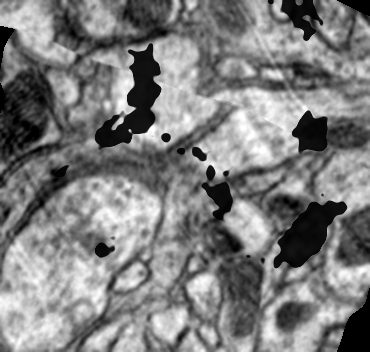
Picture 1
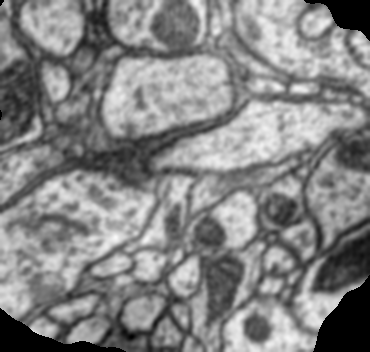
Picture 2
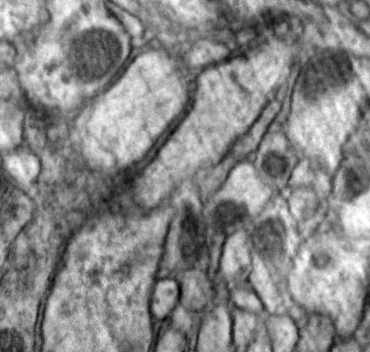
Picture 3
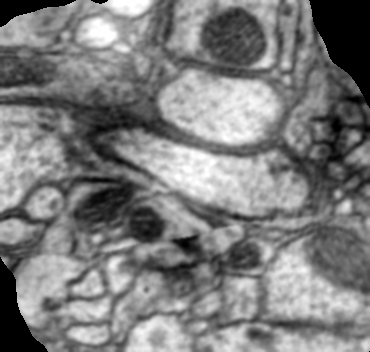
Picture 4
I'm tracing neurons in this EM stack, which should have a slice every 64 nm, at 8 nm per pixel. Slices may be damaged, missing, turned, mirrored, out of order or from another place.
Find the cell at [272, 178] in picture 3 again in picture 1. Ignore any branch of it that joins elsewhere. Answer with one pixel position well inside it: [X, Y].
[289, 202]

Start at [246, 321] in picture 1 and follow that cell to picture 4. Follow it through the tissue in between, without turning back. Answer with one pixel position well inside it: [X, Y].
[176, 292]

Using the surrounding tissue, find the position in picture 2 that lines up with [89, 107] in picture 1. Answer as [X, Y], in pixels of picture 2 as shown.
[77, 100]

